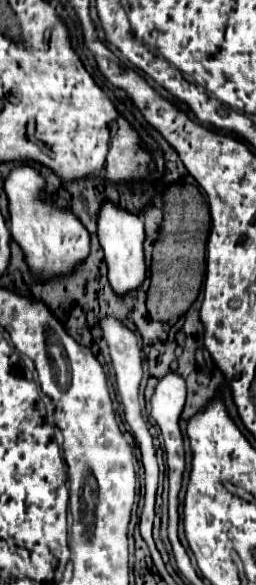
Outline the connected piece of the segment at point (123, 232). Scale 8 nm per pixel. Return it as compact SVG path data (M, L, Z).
M104 199L98 211L98 239L106 253L106 265L108 265L108 279L116 293L126 295L128 291L134 291L140 287L146 275L144 267L144 225L142 219L136 213L130 213L128 209L122 209L120 205Z

